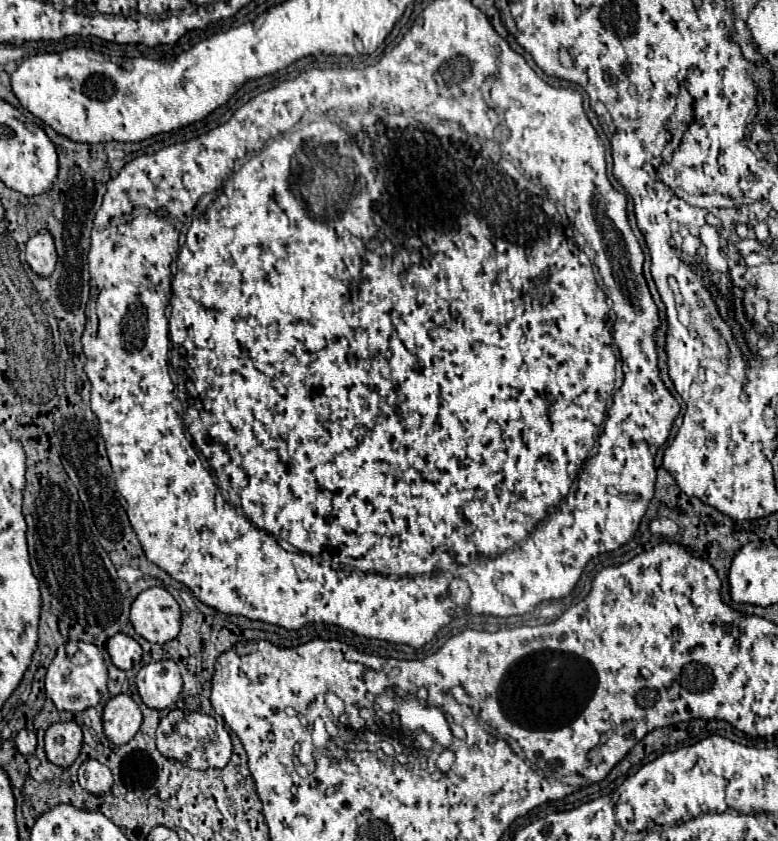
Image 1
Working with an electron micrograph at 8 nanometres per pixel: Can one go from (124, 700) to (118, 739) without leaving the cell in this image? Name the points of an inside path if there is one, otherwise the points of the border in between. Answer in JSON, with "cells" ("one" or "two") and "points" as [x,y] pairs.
{"cells":"one","points":[[115,729]]}

